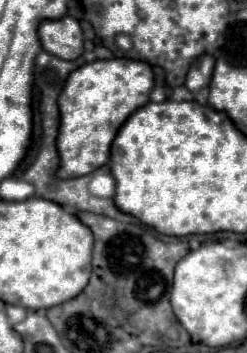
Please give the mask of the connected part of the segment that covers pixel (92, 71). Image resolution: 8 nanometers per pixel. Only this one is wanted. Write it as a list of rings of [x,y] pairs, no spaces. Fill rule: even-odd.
[[[113,58],[95,60],[73,70],[59,94],[59,134],[57,152],[59,168],[57,178],[77,178],[95,172],[109,160],[111,142],[119,126],[143,104],[149,102],[153,88],[153,72],[147,62]]]

